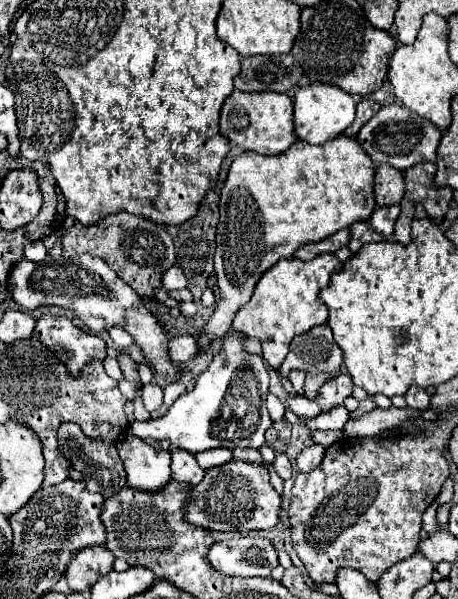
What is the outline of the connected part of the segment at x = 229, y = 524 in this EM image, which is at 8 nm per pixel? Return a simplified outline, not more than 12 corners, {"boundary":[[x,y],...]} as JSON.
{"boundary":[[231,459],[189,489],[185,519],[207,531],[279,523],[263,465]]}

